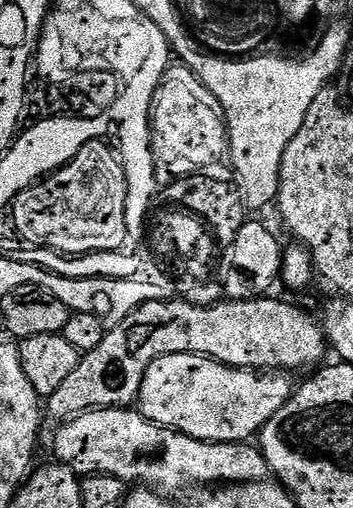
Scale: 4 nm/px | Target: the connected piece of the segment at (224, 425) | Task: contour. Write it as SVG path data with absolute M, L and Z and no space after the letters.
M168 355L159 357L147 369L139 396L139 410L145 419L161 427L182 431L204 443L244 443L252 440L283 405L293 396L295 383L285 373L247 371L243 367L229 367L202 355Z

